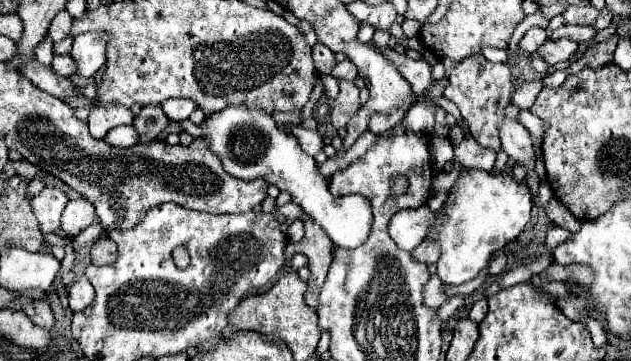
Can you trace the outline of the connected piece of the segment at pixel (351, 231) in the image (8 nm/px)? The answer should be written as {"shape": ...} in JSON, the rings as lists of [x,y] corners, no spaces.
{"shape":[[[229,107],[221,113],[213,113],[205,119],[205,139],[213,153],[217,153],[225,169],[237,179],[263,177],[267,183],[277,185],[281,191],[291,193],[291,201],[303,207],[303,211],[331,237],[333,245],[355,249],[365,243],[371,229],[371,205],[361,195],[333,197],[327,187],[327,179],[319,173],[319,165],[307,155],[297,139],[277,129],[277,123],[269,113],[253,113],[253,109]]]}

